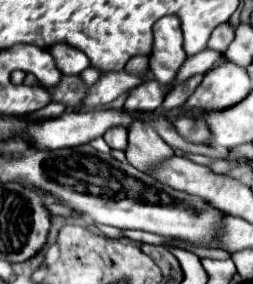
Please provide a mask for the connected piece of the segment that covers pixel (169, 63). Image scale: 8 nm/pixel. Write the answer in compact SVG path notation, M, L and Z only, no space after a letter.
M162 17L153 26L153 49L150 55L150 69L160 85L174 81L180 65L186 59L182 49L182 29L178 17Z

